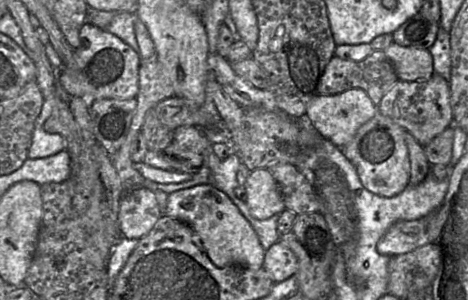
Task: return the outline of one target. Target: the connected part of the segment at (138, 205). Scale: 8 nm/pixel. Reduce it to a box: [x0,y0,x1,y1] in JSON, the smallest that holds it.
[118,187,161,240]

